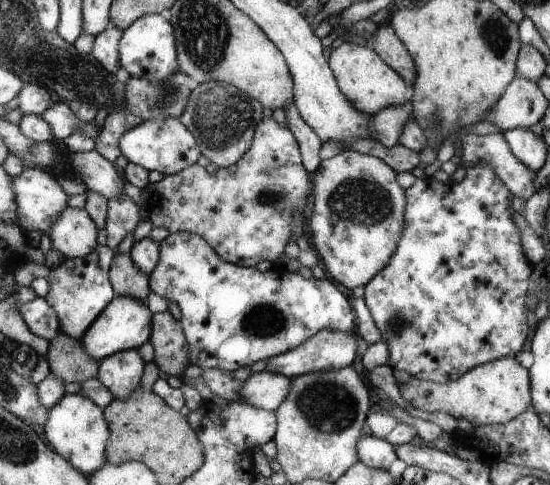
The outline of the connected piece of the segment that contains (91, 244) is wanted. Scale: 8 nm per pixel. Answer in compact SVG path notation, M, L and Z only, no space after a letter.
M67 207L60 221L48 229L52 248L60 251L64 258L80 259L99 247L99 227L85 209Z

